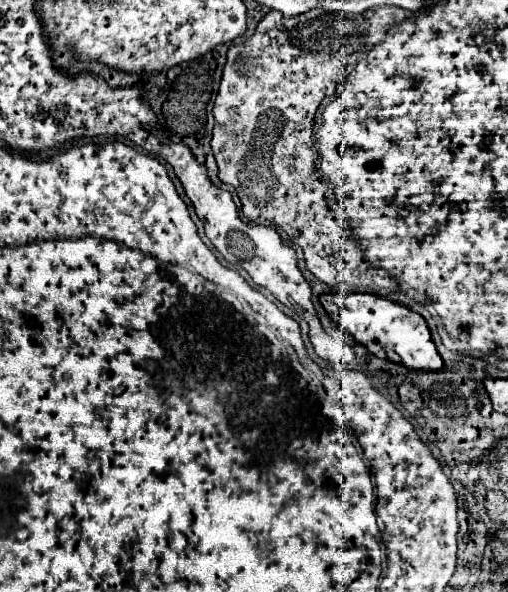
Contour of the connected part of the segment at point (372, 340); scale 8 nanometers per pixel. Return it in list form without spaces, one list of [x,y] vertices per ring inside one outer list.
[[[337,292],[337,294],[321,294],[319,302],[331,314],[337,324],[351,332],[351,336],[361,342],[369,352],[379,358],[387,356],[387,350],[399,354],[401,362],[415,370],[441,370],[443,360],[431,340],[431,332],[421,314],[411,308],[397,304],[393,300],[375,296],[375,294],[355,294],[355,292]]]

